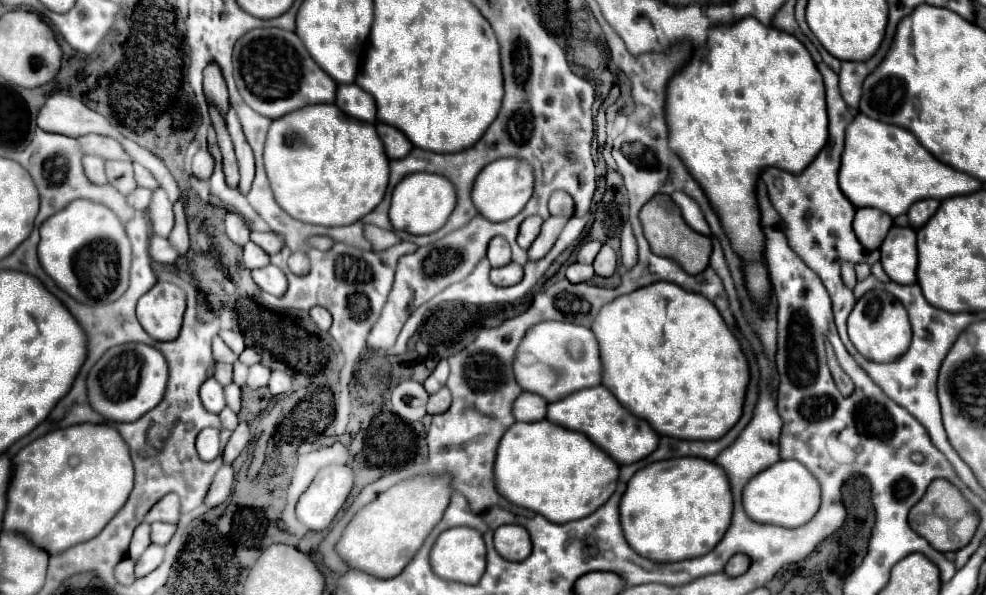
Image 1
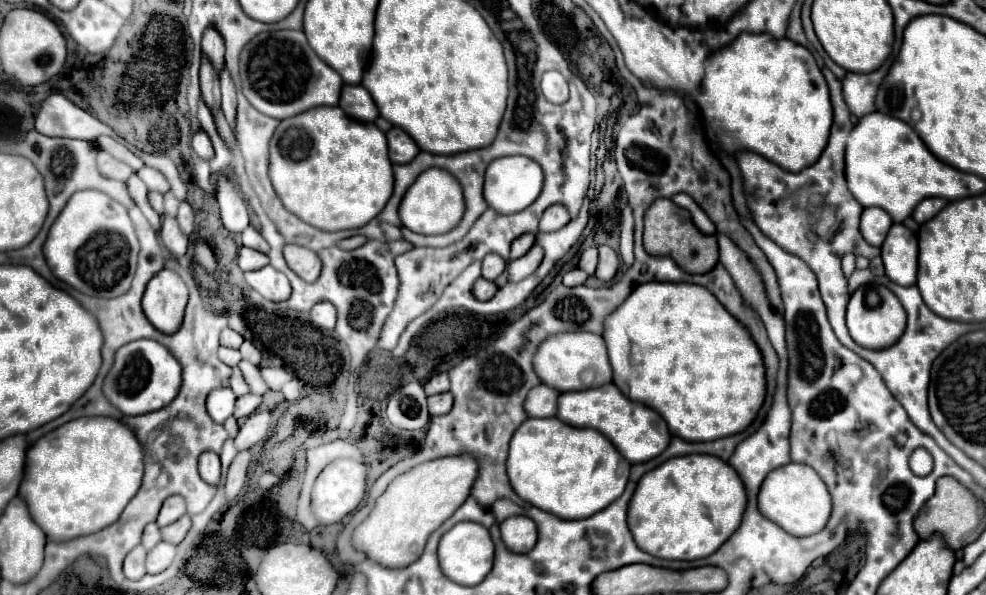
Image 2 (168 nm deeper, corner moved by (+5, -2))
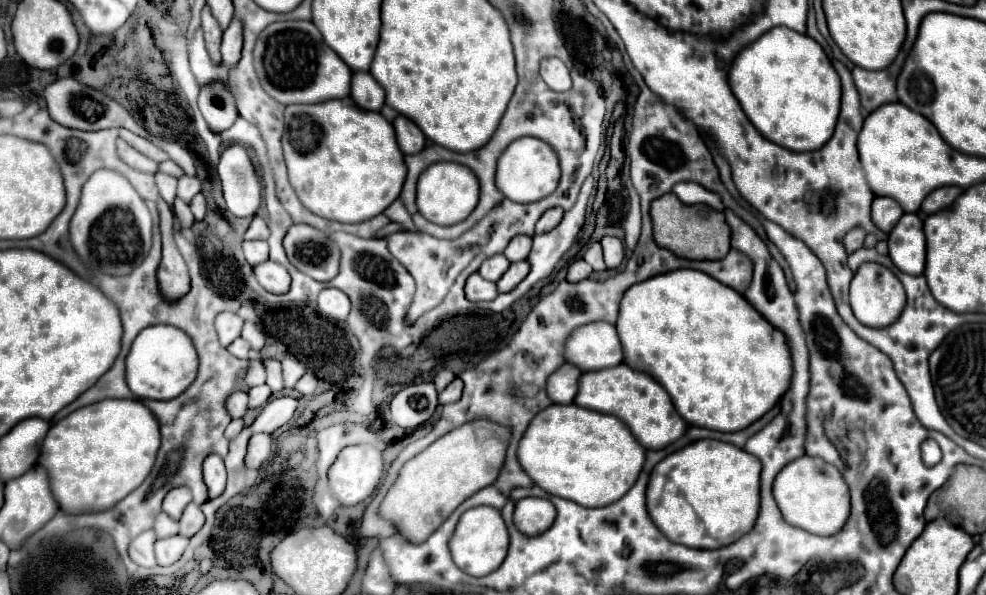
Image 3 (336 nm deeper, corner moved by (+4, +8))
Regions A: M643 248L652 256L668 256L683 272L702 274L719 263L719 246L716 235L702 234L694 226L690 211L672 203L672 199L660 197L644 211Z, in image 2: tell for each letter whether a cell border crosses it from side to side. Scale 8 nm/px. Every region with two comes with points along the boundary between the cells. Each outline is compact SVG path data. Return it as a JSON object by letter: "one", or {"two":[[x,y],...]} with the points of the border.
{"A":"one"}

